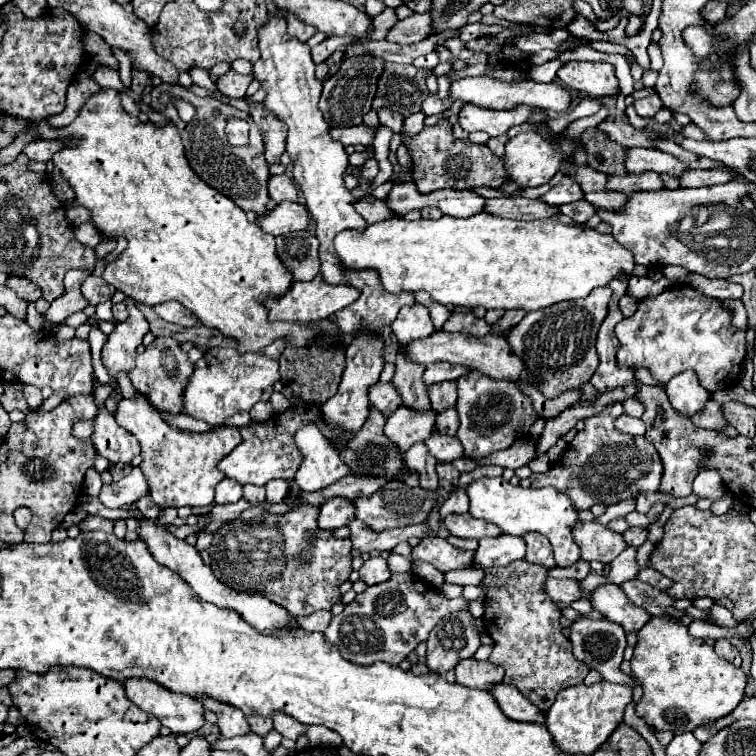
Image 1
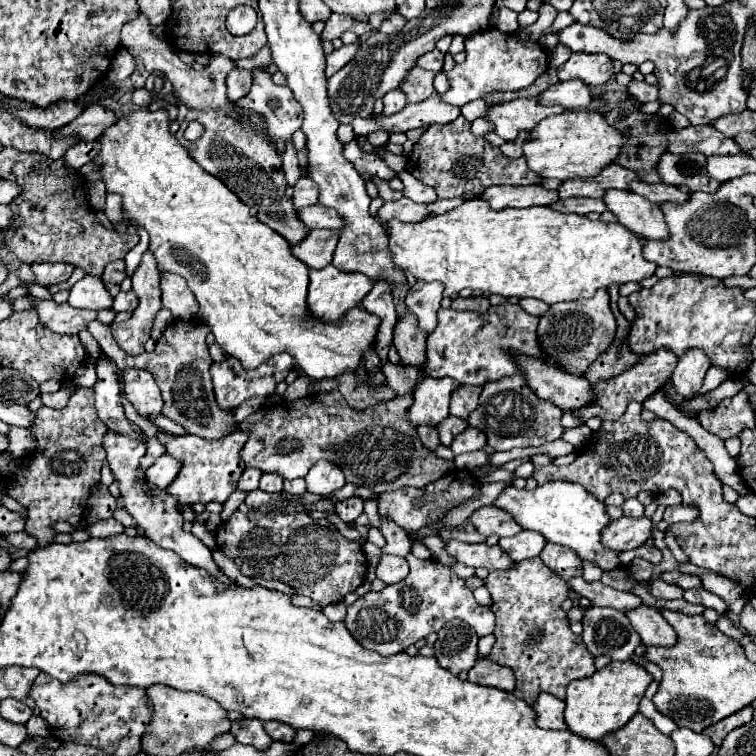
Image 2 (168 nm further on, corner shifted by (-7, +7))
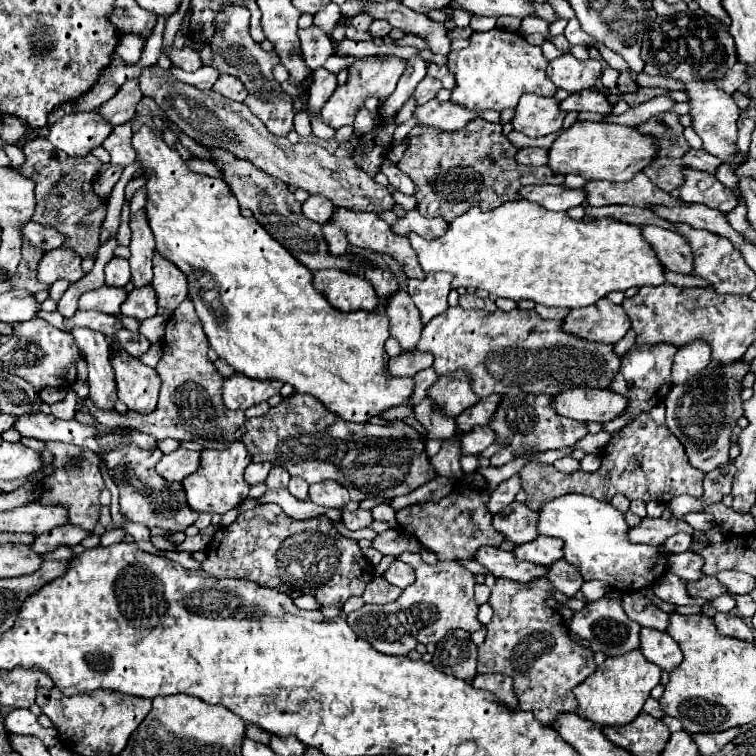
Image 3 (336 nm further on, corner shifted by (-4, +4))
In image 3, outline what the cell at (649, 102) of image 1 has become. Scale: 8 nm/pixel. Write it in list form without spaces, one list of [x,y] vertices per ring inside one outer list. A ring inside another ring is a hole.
[[[620,73],[620,77],[618,77],[618,89],[620,89],[622,93],[634,93],[634,91],[638,89],[638,85],[636,85],[634,79],[630,77],[630,73]]]

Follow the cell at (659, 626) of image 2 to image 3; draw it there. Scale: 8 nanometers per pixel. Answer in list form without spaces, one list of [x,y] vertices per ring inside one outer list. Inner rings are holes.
[[[642,629],[640,633],[640,649],[658,667],[662,667],[666,673],[674,671],[682,663],[682,651],[678,643],[664,631],[652,631]]]

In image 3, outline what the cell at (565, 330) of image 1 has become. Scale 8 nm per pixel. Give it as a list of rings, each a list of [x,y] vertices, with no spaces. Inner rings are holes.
[[[600,299],[594,305],[572,309],[564,319],[564,331],[584,337],[588,341],[618,343],[630,329],[630,319],[622,305],[612,305],[608,299]]]

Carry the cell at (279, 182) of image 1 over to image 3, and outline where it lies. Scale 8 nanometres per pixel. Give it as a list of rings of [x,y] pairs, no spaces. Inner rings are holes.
[[[310,195],[304,205],[302,205],[302,211],[304,215],[310,219],[310,221],[316,221],[318,225],[326,225],[330,219],[332,219],[332,203],[320,195]]]

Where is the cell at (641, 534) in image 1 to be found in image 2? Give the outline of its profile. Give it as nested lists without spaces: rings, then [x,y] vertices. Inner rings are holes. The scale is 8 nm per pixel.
[[[679,504],[679,506],[669,506],[669,508],[665,508],[665,512],[663,512],[663,520],[665,520],[667,524],[693,522],[695,516],[697,516],[697,512],[693,510],[693,506],[687,506],[687,508],[685,508],[683,504]]]

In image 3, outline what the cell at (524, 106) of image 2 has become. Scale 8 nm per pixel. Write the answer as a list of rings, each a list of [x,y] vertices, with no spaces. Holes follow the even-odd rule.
[[[522,95],[516,107],[512,125],[528,137],[542,137],[562,129],[566,113],[560,111],[560,101],[554,97]]]

